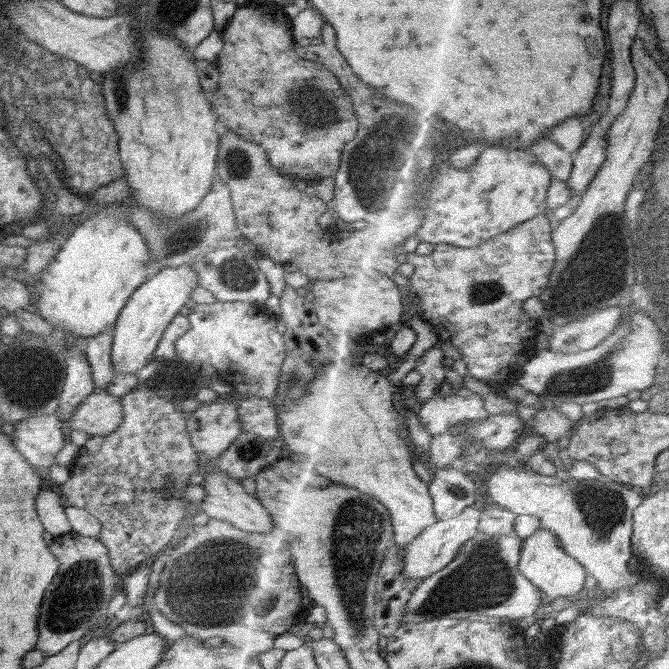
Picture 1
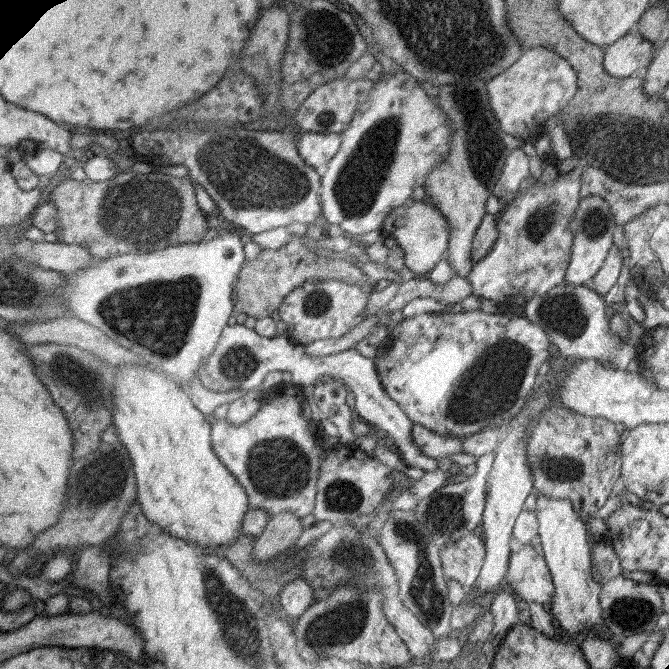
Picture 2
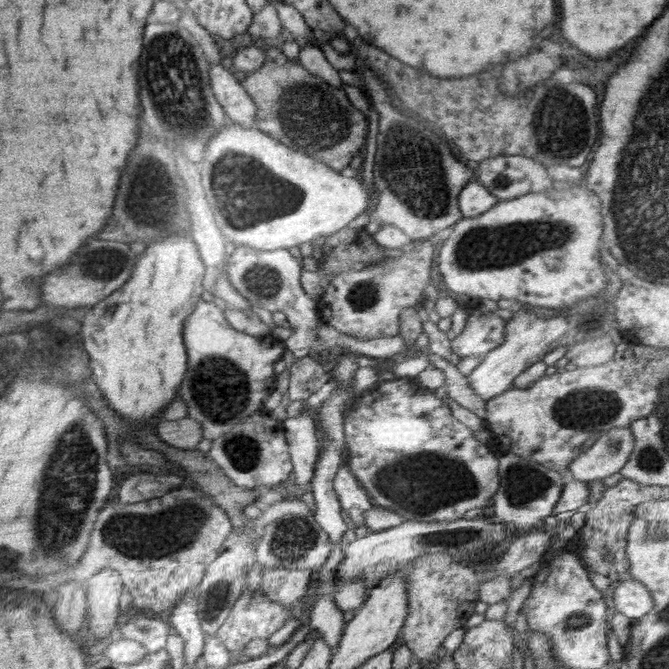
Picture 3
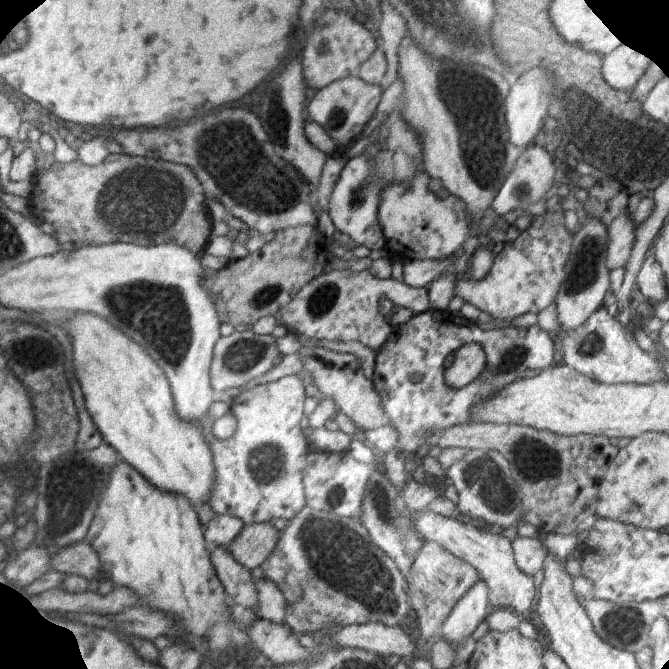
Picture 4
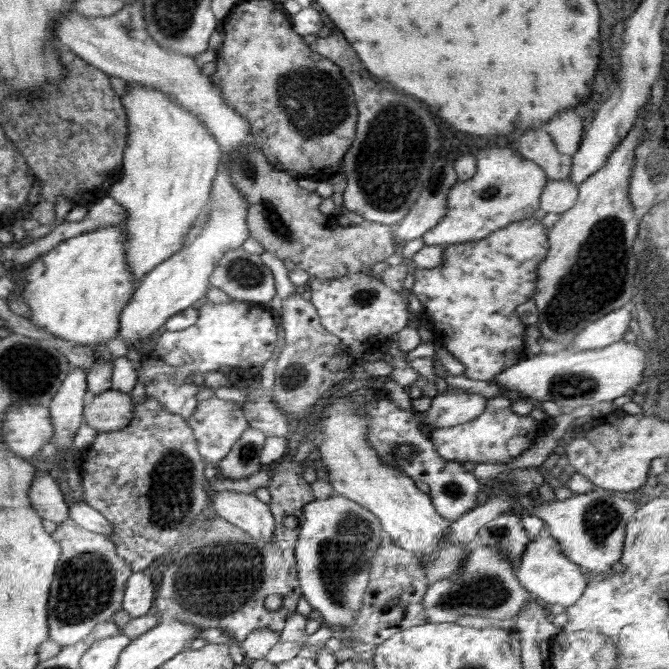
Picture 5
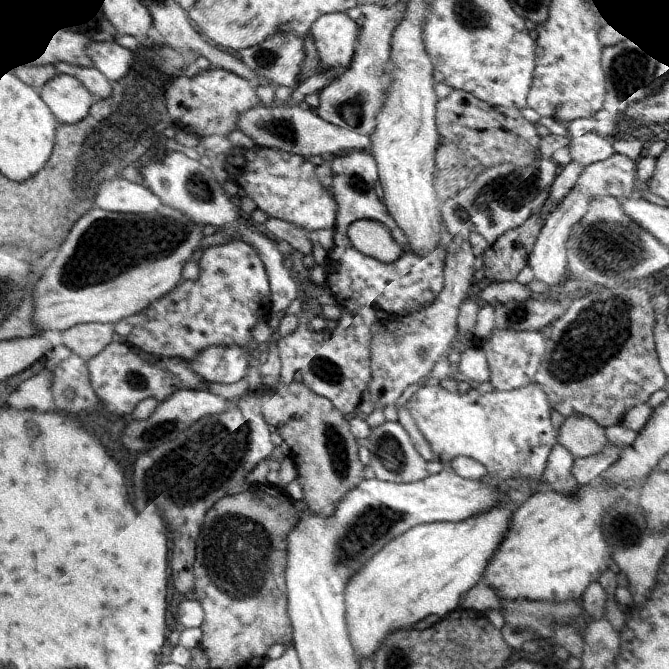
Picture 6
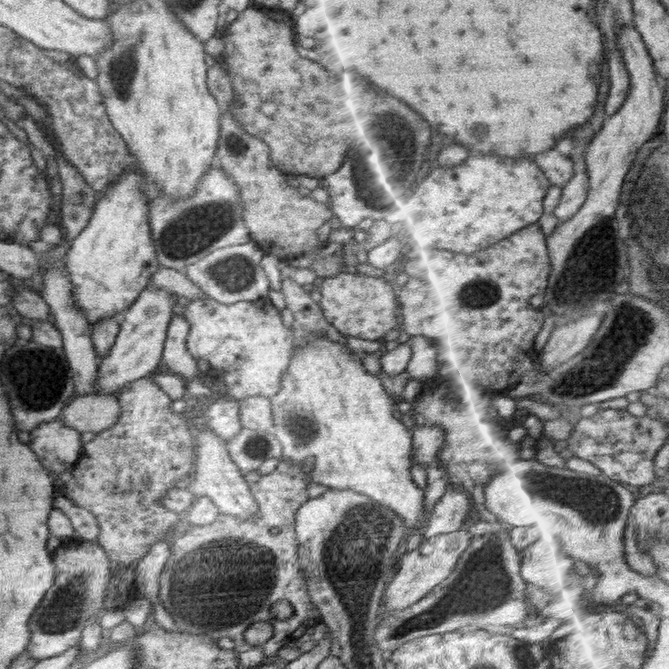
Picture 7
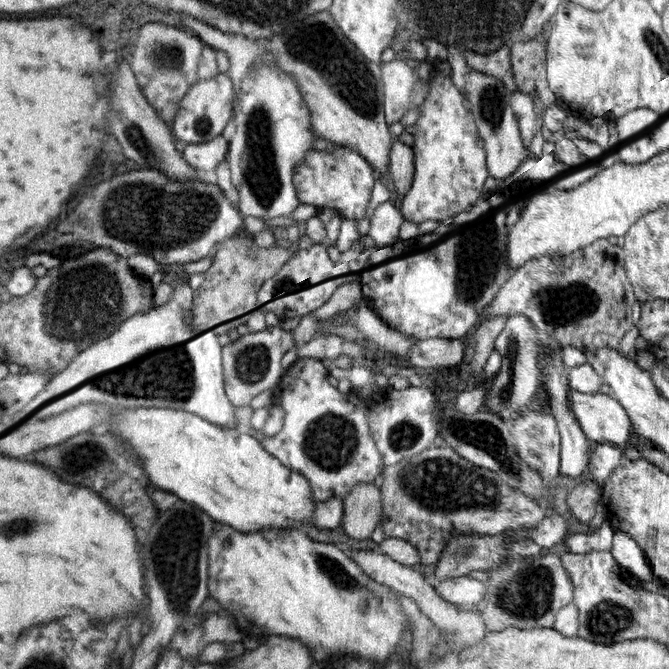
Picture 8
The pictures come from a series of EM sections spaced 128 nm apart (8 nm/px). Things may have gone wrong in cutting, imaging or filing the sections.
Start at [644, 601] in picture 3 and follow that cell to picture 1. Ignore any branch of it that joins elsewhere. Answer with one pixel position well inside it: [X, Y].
[543, 562]

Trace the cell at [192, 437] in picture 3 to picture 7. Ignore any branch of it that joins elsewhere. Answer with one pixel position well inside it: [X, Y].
[92, 413]

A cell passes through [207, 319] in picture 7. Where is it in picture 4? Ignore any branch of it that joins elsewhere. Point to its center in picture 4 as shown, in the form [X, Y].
[259, 468]

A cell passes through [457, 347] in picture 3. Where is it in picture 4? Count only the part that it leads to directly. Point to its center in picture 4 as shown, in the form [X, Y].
[419, 225]

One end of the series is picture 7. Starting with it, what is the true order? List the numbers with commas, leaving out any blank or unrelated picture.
7, 1, 5, 6, 4, 8, 2, 3

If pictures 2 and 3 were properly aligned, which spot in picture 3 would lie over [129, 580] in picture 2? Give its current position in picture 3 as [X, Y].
[33, 355]

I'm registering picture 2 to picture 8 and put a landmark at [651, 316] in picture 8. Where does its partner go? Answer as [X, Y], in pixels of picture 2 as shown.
[617, 512]

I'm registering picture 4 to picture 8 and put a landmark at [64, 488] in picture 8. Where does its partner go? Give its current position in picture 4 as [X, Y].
[17, 372]

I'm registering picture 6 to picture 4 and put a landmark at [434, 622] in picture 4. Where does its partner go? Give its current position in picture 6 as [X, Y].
[648, 246]

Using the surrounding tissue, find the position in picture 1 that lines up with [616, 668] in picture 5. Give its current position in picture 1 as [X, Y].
[618, 663]

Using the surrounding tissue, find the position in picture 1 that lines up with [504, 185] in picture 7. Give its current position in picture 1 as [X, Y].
[509, 186]

